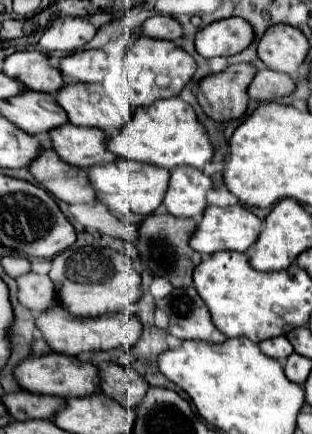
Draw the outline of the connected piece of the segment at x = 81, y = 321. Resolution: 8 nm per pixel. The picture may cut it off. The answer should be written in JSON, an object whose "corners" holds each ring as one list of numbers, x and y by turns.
{"corners":[[60,303,48,307,40,317,36,317,36,329,42,333,44,341,48,343,48,347,52,347,52,351,64,355,132,347,142,333,142,325,136,315,116,313,116,315,100,315,100,317,70,317,70,313]]}

